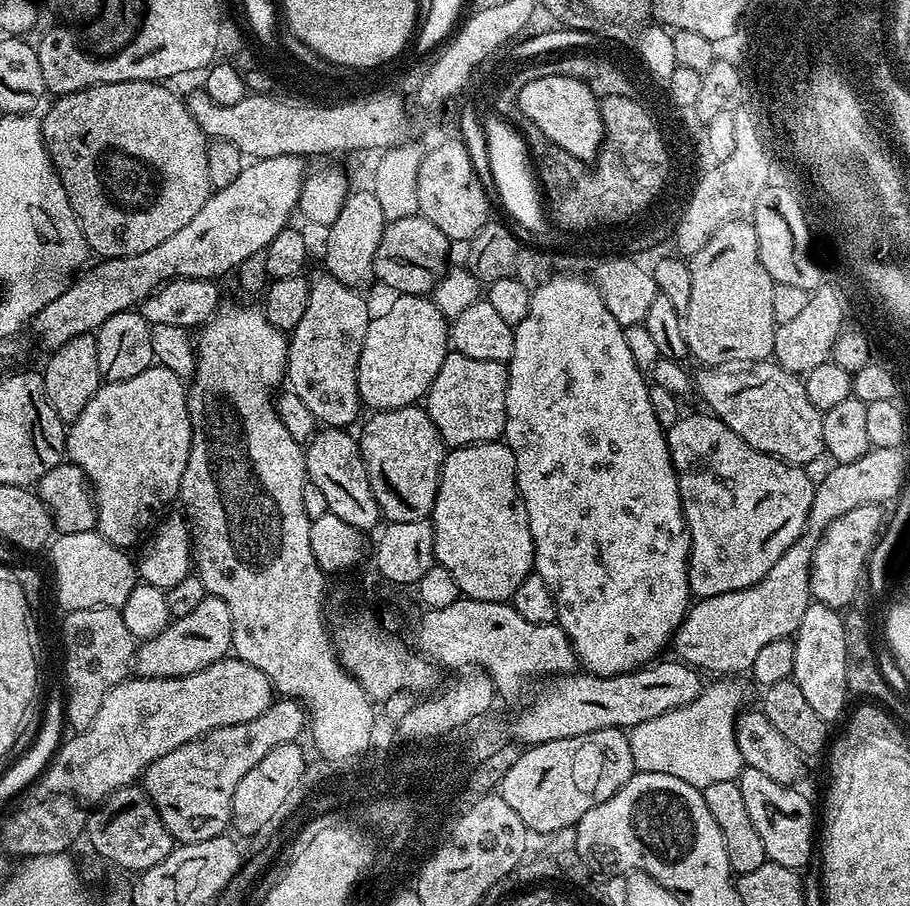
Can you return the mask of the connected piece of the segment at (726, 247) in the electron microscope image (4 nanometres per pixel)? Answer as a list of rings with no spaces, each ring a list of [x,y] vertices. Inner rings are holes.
[[[747,219],[731,220],[729,224],[724,224],[718,231],[708,239],[707,246],[701,252],[691,257],[690,267],[690,310],[686,310],[683,316],[684,321],[684,341],[688,344],[688,351],[691,359],[698,360],[698,364],[702,366],[747,366],[757,362],[764,362],[772,356],[774,350],[774,334],[776,333],[776,319],[774,318],[774,282],[770,278],[770,274],[766,270],[766,266],[762,266],[760,261],[760,251],[758,250],[758,238],[756,231],[752,228],[751,223]]]

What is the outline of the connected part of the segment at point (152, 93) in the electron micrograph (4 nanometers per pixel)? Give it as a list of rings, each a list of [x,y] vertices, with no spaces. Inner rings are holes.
[[[131,80],[130,82],[114,82],[113,84],[95,84],[89,88],[83,88],[77,92],[71,92],[65,96],[55,97],[51,101],[48,113],[40,120],[40,129],[48,156],[52,159],[52,165],[56,167],[58,178],[66,190],[66,198],[70,198],[70,206],[76,215],[76,221],[80,224],[82,234],[86,238],[89,249],[97,252],[100,258],[115,258],[117,256],[133,256],[134,254],[146,254],[146,250],[154,250],[154,246],[162,246],[170,234],[178,234],[198,210],[206,203],[214,189],[210,182],[210,170],[206,170],[206,154],[210,143],[209,137],[194,122],[187,103],[180,100],[163,83],[154,80]]]

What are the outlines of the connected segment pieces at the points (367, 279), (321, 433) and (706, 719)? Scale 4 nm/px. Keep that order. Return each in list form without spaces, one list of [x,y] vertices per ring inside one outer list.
[[[371,190],[349,191],[338,218],[326,228],[324,264],[328,267],[325,268],[327,275],[357,290],[363,289],[363,284],[373,283],[374,254],[378,250],[378,242],[382,242],[385,223],[382,206]]]
[[[321,427],[308,441],[304,461],[309,481],[322,490],[329,513],[356,527],[360,533],[368,534],[376,523],[381,523],[382,517],[360,453],[360,441],[350,433],[342,428]]]
[[[736,678],[717,680],[720,680],[717,684],[709,683],[704,691],[698,694],[698,698],[694,698],[694,702],[670,710],[658,718],[650,718],[650,722],[642,722],[628,732],[630,754],[634,754],[637,772],[671,774],[673,778],[682,778],[682,782],[690,782],[690,786],[701,790],[710,786],[710,782],[726,782],[739,777],[745,767],[738,739],[738,717],[745,707],[744,688]]]

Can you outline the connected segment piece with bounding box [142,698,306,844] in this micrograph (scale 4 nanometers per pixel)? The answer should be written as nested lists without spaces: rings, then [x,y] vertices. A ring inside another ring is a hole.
[[[280,698],[250,722],[215,728],[150,762],[142,777],[142,787],[158,810],[166,830],[170,830],[173,841],[193,844],[225,835],[232,823],[234,789],[238,782],[242,782],[247,772],[254,770],[274,746],[299,741],[303,728],[305,731],[305,709],[291,698]]]

